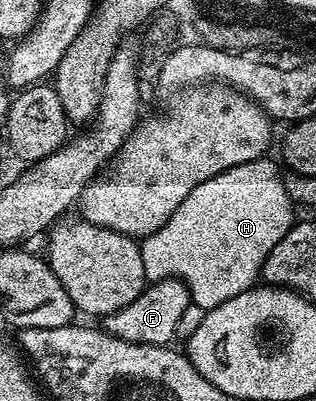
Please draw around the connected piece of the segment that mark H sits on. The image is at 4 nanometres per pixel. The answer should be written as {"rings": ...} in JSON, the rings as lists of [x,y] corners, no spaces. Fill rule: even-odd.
{"rings":[[[264,156],[249,164],[237,164],[237,168],[229,168],[197,184],[197,188],[181,200],[177,212],[173,212],[157,232],[139,242],[141,264],[145,264],[148,283],[180,278],[189,288],[192,303],[208,311],[217,308],[217,304],[225,304],[225,300],[233,300],[233,296],[252,289],[260,281],[269,252],[277,248],[281,236],[285,236],[297,221],[296,207],[289,192],[285,192],[283,174],[269,159]]]}

